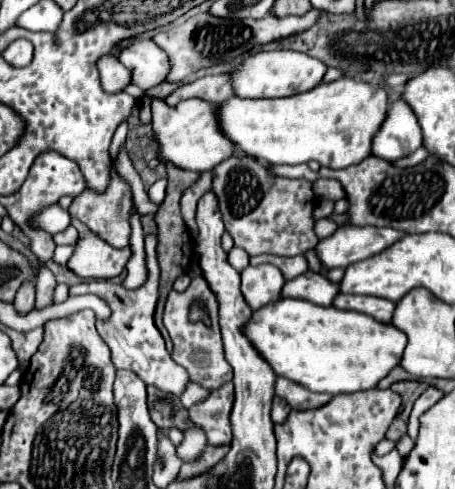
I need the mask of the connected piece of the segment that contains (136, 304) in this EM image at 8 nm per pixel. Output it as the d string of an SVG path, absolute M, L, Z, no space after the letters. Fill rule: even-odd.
M145 234L145 266L147 266L147 280L141 288L127 290L123 286L113 286L109 280L97 280L97 282L83 282L77 286L69 288L69 296L79 296L79 294L95 294L103 298L109 308L111 316L107 320L97 320L97 330L105 344L111 348L111 358L117 368L125 368L135 372L145 384L151 384L163 392L171 392L175 396L181 396L185 390L189 376L185 368L173 362L169 352L165 350L163 336L159 334L155 322L153 322L153 312L157 304L157 286L159 286L159 266L157 266L157 234Z

